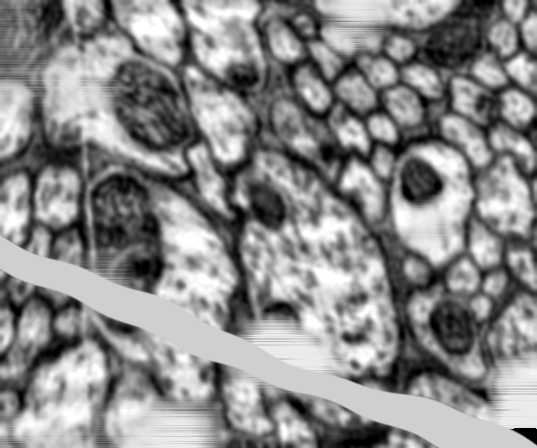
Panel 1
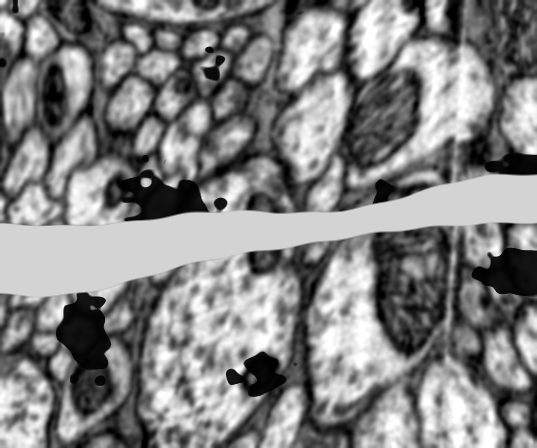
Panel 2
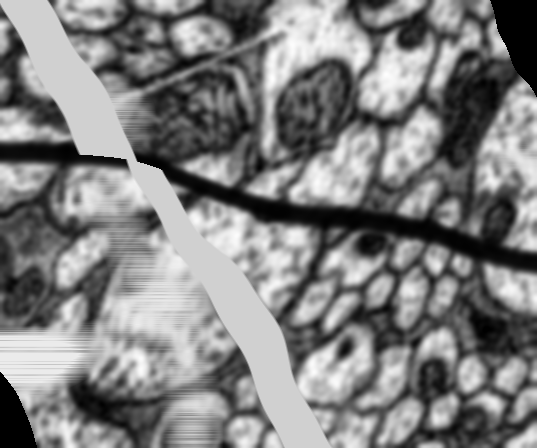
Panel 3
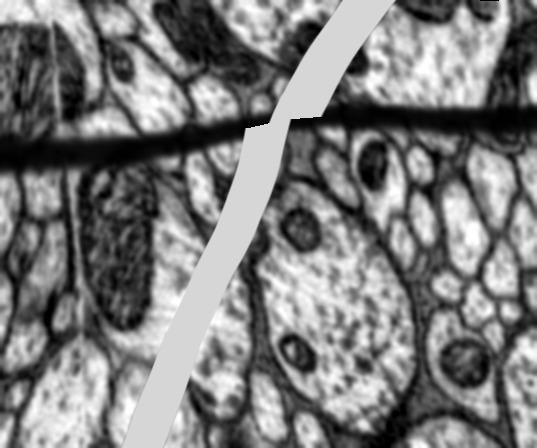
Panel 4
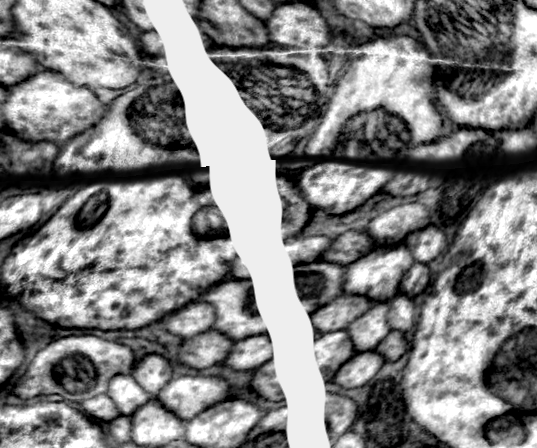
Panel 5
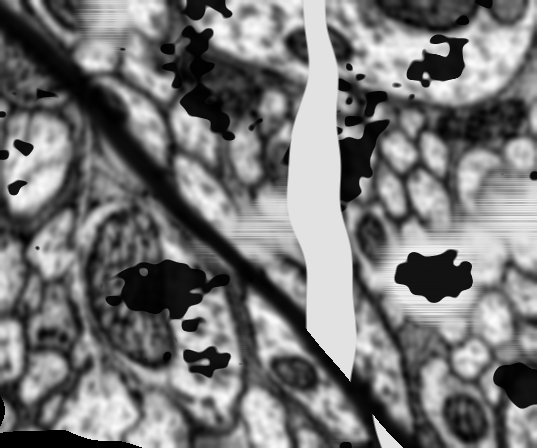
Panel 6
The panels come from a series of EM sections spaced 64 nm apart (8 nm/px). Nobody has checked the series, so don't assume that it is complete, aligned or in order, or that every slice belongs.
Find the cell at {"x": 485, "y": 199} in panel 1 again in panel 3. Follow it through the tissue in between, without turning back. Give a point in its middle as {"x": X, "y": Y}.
{"x": 351, "y": 440}

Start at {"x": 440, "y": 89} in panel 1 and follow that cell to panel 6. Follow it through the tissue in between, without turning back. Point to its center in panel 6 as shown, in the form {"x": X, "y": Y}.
{"x": 435, "y": 154}

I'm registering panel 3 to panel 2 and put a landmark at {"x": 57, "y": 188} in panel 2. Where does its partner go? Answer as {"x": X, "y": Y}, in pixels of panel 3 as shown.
{"x": 379, "y": 393}

